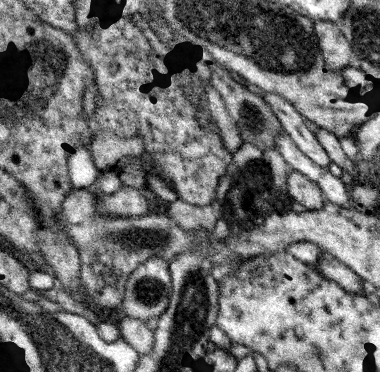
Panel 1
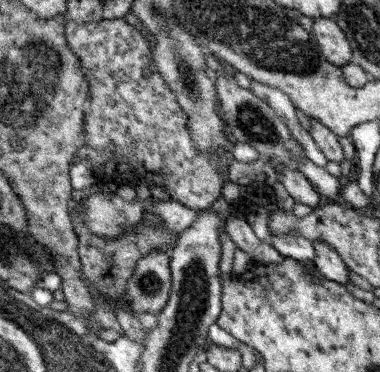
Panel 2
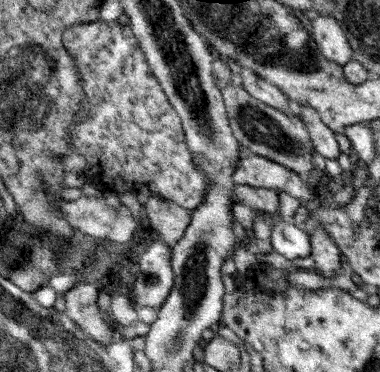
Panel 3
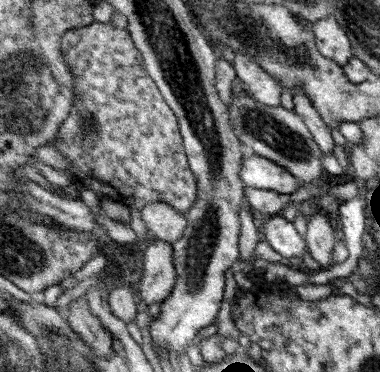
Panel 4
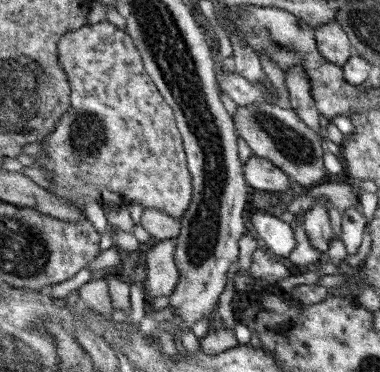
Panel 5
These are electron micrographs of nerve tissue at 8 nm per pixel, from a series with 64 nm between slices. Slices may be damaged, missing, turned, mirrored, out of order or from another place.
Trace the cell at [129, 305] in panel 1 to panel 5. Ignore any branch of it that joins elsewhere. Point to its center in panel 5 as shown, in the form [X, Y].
[164, 274]

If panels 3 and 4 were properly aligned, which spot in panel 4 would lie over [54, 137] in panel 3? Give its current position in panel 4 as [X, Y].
[54, 137]

